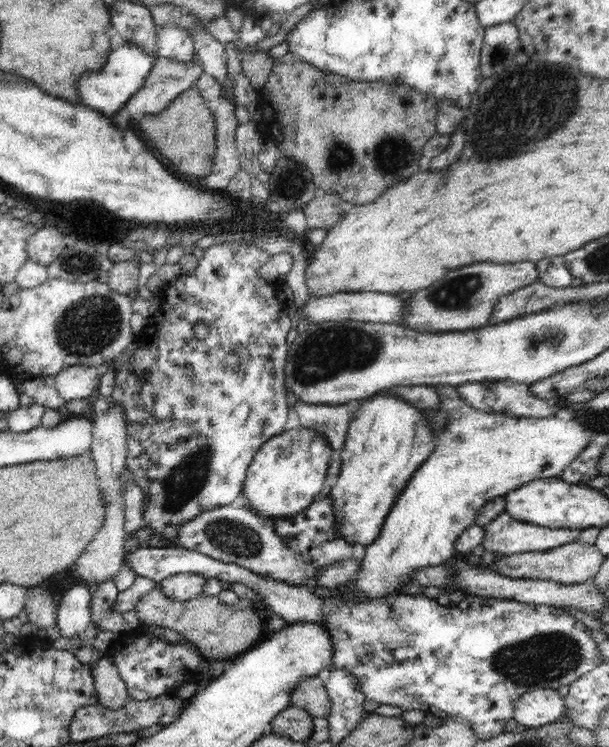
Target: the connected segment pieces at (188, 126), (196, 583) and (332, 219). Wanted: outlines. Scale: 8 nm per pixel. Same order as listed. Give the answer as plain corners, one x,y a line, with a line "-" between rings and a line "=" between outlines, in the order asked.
193,86
176,96
162,112
144,115
137,124
146,142
150,142
162,158
169,160
176,172
188,176
189,181
196,181
208,176
214,166
217,126
213,113
213,106
204,100
200,89
=
180,573
166,577
158,584
170,599
187,601
203,594
207,578
198,573
=
317,192
303,208
306,215
307,227
311,229
332,228
348,209
348,203
334,193

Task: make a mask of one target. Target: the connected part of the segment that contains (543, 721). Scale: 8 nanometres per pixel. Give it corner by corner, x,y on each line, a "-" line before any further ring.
536,686
516,700
513,708
512,724
538,729
540,726
546,726
546,724
552,724
552,722
560,720
560,716
565,714
565,710
565,698
558,693
558,689

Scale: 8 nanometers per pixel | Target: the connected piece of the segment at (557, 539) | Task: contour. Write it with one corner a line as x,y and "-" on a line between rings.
506,512
500,514
495,520
492,520
492,522
483,528
485,529
484,540
482,542
484,549
485,551
494,553
497,559
516,554
544,553
563,546
563,544
578,541
579,534
581,533
576,529
552,529
540,527
536,524
529,524
528,522
515,520
515,518
509,516

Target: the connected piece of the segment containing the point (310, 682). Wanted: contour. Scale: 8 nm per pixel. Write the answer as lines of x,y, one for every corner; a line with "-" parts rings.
316,675
302,679
292,689
290,705
304,709
312,718
328,718
331,700
324,686
324,678

